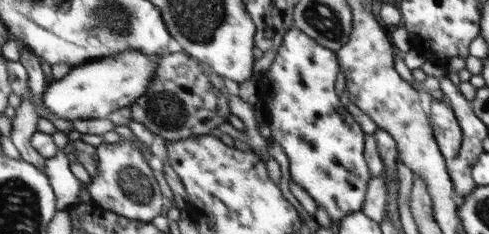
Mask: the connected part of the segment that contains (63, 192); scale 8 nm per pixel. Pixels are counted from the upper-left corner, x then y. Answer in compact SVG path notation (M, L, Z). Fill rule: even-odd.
M60 130L51 134L52 143L56 146L56 154L52 158L45 159L43 173L54 193L54 209L56 211L68 210L78 203L78 179L70 173L68 160L62 148L69 142L67 136Z

